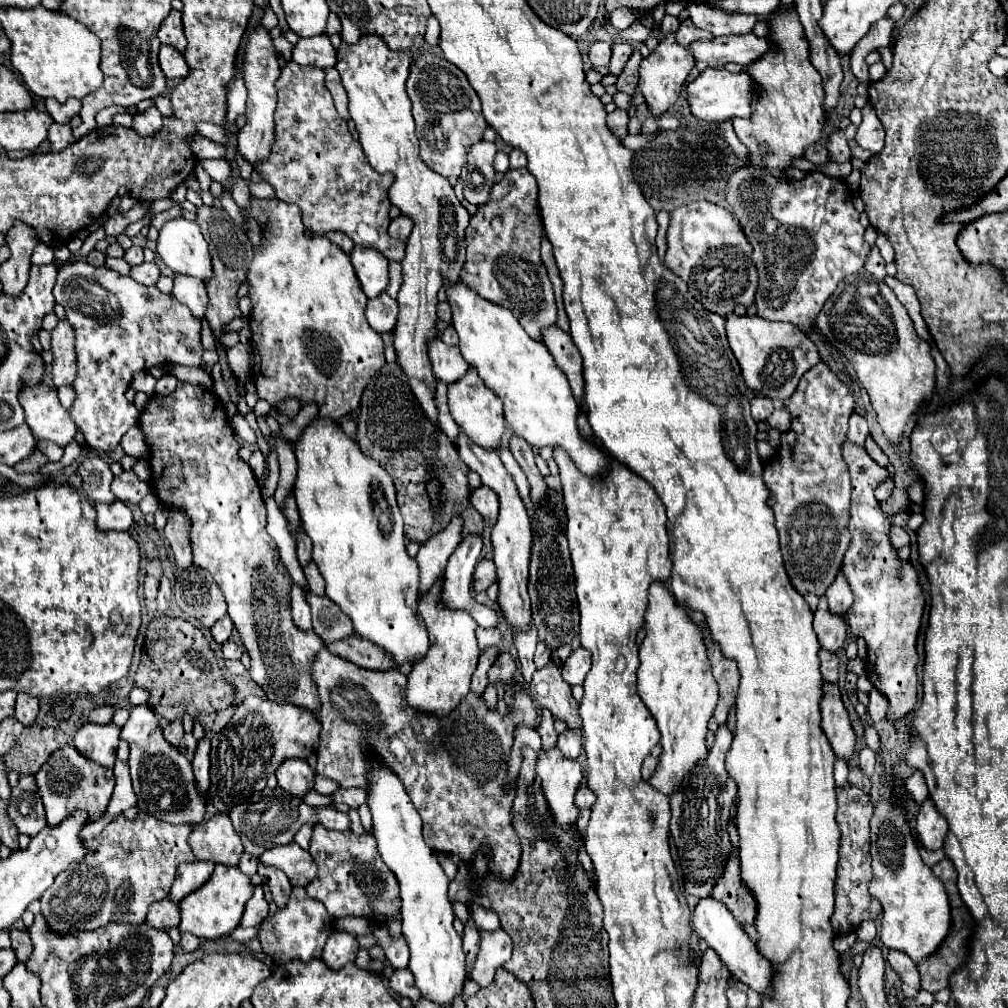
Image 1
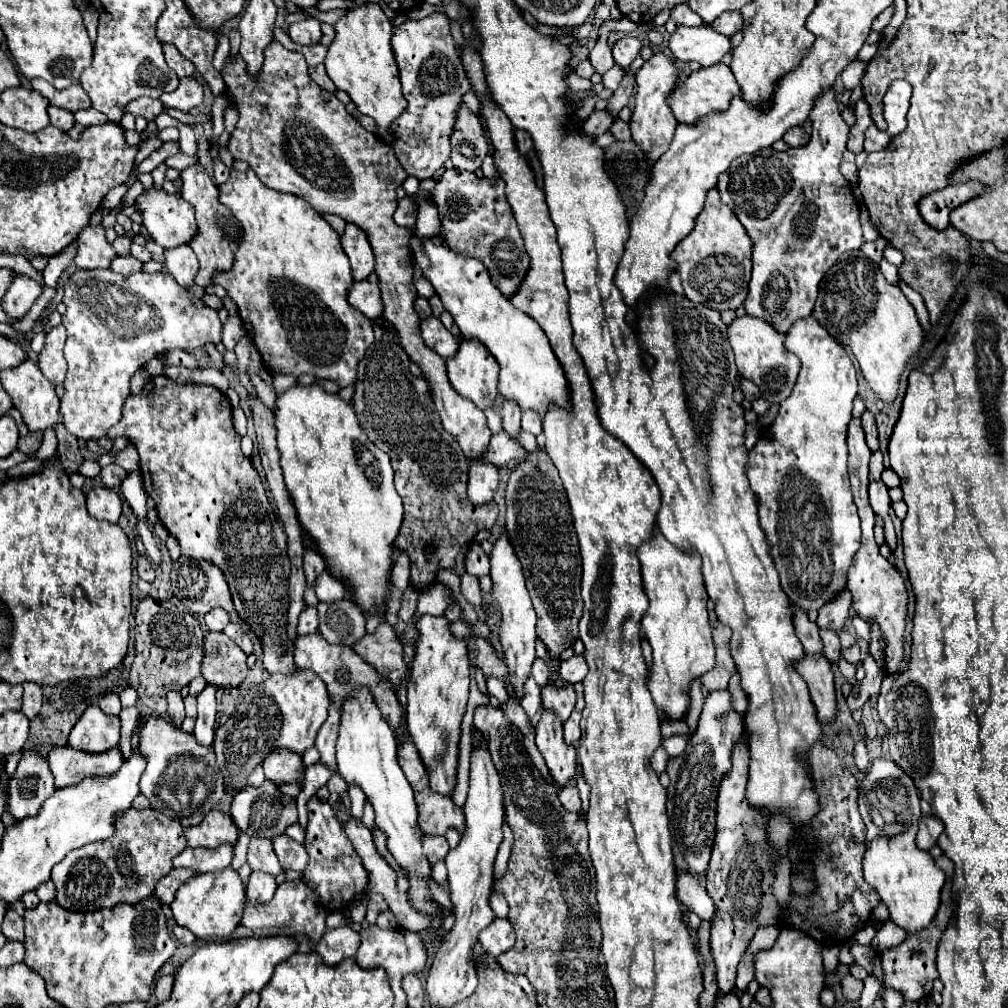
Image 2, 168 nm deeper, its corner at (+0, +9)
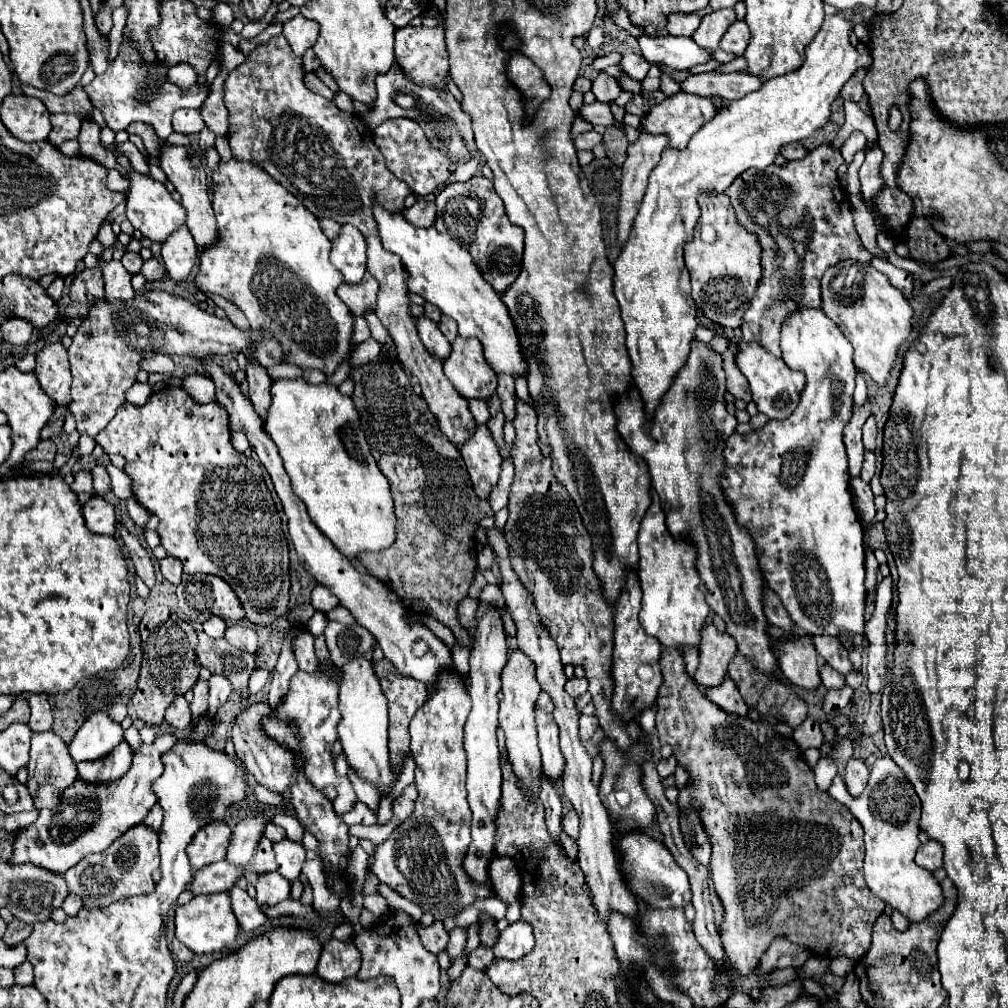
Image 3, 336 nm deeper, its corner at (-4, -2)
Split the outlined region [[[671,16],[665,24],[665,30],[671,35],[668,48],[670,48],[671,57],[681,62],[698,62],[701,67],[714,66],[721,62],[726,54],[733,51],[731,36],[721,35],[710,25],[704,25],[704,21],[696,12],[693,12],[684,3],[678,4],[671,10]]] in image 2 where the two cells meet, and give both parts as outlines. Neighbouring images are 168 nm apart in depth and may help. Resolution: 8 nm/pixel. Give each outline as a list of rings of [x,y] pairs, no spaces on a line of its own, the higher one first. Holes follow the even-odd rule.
[[[684,3],[678,4],[671,10],[671,16],[665,24],[665,30],[673,35],[680,26],[702,27],[704,21]]]
[[[710,25],[680,26],[671,35],[668,48],[671,57],[681,62],[698,62],[701,67],[714,66],[733,51],[731,36],[721,35]]]

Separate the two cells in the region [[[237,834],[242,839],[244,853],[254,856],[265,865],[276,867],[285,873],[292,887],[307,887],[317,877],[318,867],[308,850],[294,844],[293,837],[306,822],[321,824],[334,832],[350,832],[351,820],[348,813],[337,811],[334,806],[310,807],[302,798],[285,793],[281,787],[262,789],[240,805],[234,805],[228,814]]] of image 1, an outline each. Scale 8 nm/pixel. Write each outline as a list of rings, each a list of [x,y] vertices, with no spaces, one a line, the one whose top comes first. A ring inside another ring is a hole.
[[[279,786],[254,792],[248,800],[241,802],[240,805],[234,805],[228,817],[242,839],[244,853],[249,853],[258,859],[267,849],[292,843],[294,835],[306,822],[321,824],[326,829],[340,833],[350,832],[351,825],[348,813],[337,811],[333,805],[310,807],[303,802],[302,798],[285,793]]]
[[[294,842],[267,849],[259,859],[285,873],[292,887],[307,887],[317,877],[318,867],[310,853]]]

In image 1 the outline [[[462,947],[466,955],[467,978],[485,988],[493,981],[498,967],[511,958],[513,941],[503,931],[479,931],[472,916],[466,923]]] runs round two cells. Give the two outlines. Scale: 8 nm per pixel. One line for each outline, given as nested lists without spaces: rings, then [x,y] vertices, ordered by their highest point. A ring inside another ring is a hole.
[[[472,916],[468,918],[464,925],[462,947],[466,955],[466,970],[467,972],[471,972],[477,958],[478,950],[480,950],[480,931]]]
[[[480,931],[480,950],[471,972],[467,972],[467,978],[485,988],[493,981],[494,973],[498,967],[511,958],[513,941],[503,931]]]

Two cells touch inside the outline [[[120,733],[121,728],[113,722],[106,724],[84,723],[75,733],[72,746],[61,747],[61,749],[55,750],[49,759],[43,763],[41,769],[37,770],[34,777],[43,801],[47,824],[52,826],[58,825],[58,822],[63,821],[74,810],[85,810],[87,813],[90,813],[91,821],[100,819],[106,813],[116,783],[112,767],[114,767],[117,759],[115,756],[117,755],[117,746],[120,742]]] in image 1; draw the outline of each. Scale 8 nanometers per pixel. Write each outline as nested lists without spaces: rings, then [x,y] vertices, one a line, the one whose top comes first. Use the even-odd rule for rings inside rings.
[[[84,723],[73,737],[72,746],[86,760],[102,767],[114,767],[121,728],[115,723]]]
[[[74,746],[55,750],[34,777],[43,801],[47,824],[52,826],[58,825],[58,822],[63,821],[74,810],[85,810],[90,813],[91,821],[100,819],[106,813],[116,783],[112,768],[86,760]]]

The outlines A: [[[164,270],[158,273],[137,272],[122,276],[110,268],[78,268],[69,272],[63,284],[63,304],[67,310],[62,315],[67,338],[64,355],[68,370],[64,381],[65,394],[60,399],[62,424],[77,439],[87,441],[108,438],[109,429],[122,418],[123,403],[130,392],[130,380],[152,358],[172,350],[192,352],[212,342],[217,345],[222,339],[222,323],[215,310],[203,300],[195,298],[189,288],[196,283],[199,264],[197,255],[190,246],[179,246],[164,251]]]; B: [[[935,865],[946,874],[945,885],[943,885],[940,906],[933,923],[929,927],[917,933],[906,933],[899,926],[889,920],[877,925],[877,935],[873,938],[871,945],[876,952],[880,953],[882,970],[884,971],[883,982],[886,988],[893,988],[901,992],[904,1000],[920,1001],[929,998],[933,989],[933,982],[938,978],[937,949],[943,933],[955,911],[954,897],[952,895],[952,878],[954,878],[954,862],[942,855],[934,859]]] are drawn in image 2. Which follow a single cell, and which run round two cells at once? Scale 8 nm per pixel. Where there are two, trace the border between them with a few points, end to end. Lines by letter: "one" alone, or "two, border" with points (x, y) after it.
A: two, border (163, 270), (175, 280), (188, 289)
B: two, border (906, 933), (905, 938), (896, 946), (888, 947), (879, 952)

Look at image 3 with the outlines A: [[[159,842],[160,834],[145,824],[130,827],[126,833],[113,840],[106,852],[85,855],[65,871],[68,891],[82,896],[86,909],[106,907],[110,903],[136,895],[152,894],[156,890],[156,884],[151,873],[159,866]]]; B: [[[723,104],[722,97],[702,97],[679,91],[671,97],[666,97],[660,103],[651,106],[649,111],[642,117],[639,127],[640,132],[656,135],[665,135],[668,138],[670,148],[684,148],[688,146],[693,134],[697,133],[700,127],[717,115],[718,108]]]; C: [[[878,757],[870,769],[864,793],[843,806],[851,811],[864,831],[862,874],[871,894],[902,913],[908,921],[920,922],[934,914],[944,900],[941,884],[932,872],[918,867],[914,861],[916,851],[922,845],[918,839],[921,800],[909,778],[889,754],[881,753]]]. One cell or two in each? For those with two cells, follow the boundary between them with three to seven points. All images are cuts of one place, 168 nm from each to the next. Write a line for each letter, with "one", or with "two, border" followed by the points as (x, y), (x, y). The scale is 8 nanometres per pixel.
A: one
B: one
C: one

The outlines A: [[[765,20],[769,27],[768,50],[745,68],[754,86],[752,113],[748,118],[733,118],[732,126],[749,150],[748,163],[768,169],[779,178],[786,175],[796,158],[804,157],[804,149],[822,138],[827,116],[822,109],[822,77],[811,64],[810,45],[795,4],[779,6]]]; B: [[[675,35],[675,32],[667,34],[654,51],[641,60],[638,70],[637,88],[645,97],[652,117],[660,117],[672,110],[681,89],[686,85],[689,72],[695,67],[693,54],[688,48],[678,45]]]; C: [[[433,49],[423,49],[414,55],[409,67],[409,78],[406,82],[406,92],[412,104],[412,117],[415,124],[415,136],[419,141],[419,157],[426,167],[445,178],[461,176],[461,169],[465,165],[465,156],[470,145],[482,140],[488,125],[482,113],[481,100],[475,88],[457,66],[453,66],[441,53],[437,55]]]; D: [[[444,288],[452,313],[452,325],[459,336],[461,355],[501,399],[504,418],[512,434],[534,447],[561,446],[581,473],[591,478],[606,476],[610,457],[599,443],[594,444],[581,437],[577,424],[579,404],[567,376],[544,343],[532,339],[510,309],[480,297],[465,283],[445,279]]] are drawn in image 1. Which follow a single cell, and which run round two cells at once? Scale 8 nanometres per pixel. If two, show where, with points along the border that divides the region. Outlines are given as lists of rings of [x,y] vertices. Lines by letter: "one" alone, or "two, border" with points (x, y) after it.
A: one
B: one
C: one
D: one

